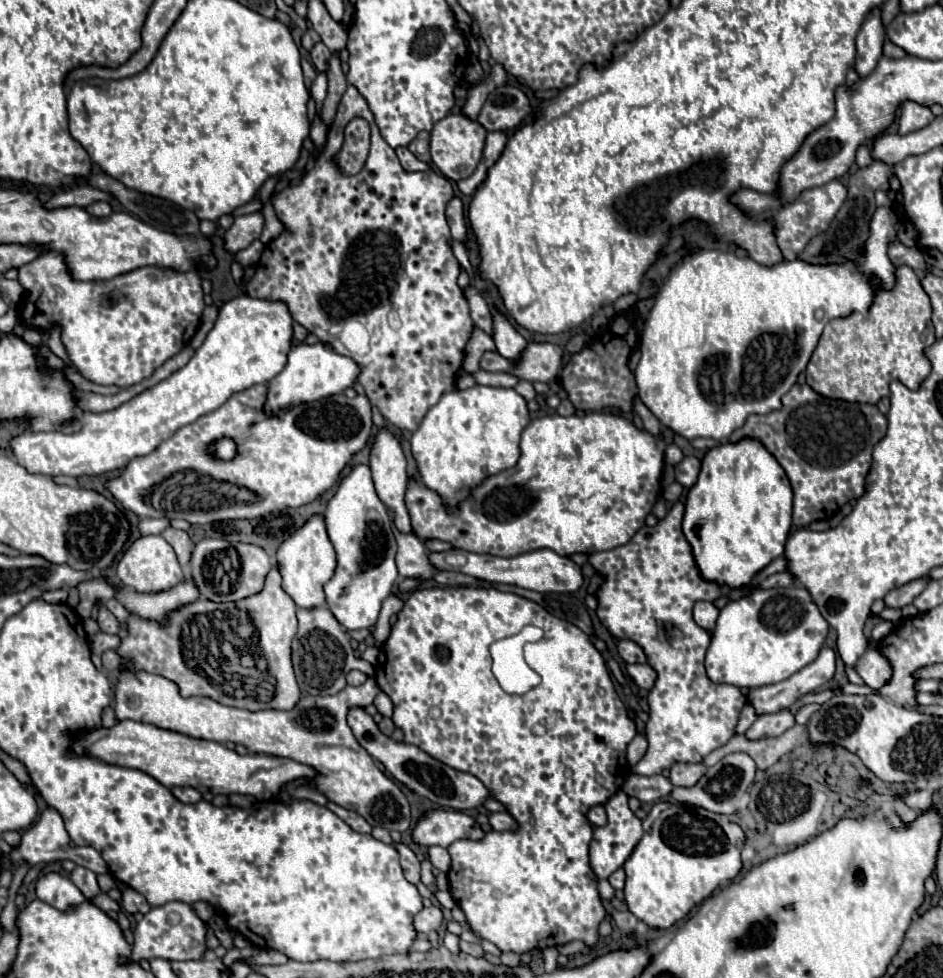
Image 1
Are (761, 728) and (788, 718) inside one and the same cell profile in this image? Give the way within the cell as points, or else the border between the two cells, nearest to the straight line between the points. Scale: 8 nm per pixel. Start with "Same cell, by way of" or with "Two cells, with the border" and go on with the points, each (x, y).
Same cell, by way of (764, 721)

